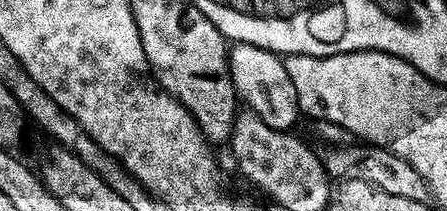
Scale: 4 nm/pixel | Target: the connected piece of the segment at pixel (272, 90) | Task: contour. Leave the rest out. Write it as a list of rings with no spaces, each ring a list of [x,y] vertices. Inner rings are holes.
[[[236,42],[230,47],[229,61],[231,79],[235,85],[238,101],[246,109],[261,116],[261,120],[265,120],[269,128],[290,131],[291,125],[301,118],[301,111],[297,92],[293,88],[293,80],[289,80],[289,72],[283,67],[283,58],[271,50],[257,48],[253,44]]]

